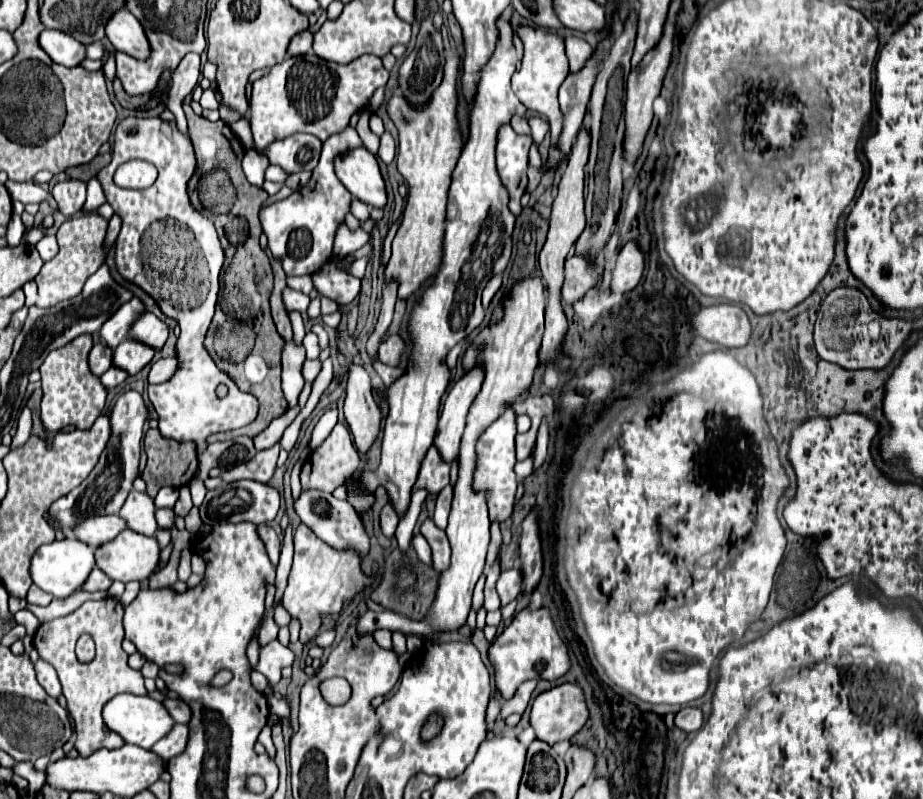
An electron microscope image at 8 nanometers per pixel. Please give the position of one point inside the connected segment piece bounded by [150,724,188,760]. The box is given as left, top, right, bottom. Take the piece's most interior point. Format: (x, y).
(169, 746)

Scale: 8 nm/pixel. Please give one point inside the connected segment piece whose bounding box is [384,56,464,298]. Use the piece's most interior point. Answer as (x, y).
(430, 142)

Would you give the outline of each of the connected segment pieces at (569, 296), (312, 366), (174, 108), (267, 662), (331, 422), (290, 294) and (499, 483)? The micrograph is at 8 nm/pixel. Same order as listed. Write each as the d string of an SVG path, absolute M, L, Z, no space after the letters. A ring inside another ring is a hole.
M570 256L566 260L566 272L564 272L564 284L562 284L562 302L572 304L574 300L578 300L580 296L584 296L588 292L588 288L592 288L592 276L598 270L598 264L588 264L588 260L578 258L578 256Z
M306 360L302 364L302 376L304 376L306 382L314 382L318 372L320 372L320 362L318 360Z
M188 54L182 58L180 66L172 72L172 86L168 90L166 106L176 116L176 124L182 132L186 132L186 118L182 110L182 100L196 88L200 78L200 56Z
M277 639L268 642L266 646L260 648L260 662L258 662L256 670L262 672L262 674L270 680L270 686L268 686L268 690L264 692L268 698L272 696L274 678L282 672L284 666L292 666L292 662L294 662L292 650L290 650L288 646L282 646Z
M330 408L324 412L324 416L318 420L318 424L314 426L314 432L312 432L312 440L310 440L310 452L314 452L322 440L326 440L326 436L332 432L332 428L336 426L338 422L338 408Z
M284 288L282 290L282 302L284 302L286 312L300 312L300 314L304 314L308 304L310 304L310 298L300 294L300 292L294 292L292 288Z
M506 410L502 412L496 422L490 424L486 432L476 442L476 470L472 478L472 488L478 494L486 496L490 522L506 522L512 516L514 510L514 494L516 494L516 452L514 452L514 436L516 436L516 424L514 424L514 412Z

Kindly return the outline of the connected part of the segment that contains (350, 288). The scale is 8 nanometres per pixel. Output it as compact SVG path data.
M336 260L324 262L312 274L312 284L318 296L326 296L336 304L350 304L360 292L360 280L336 266Z

